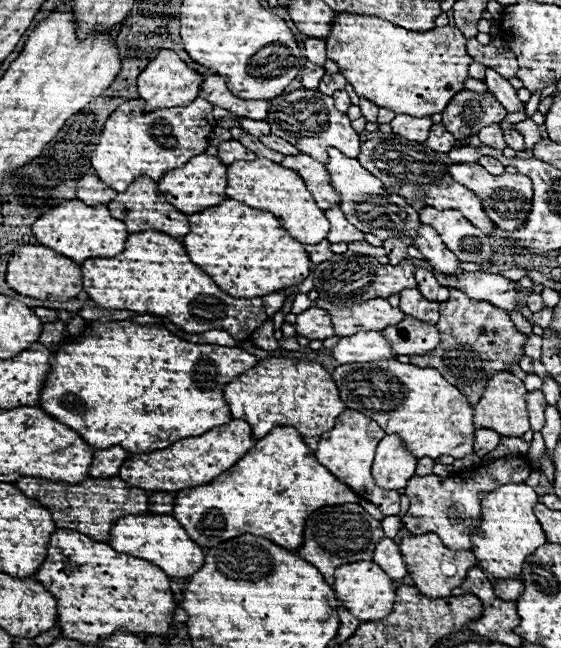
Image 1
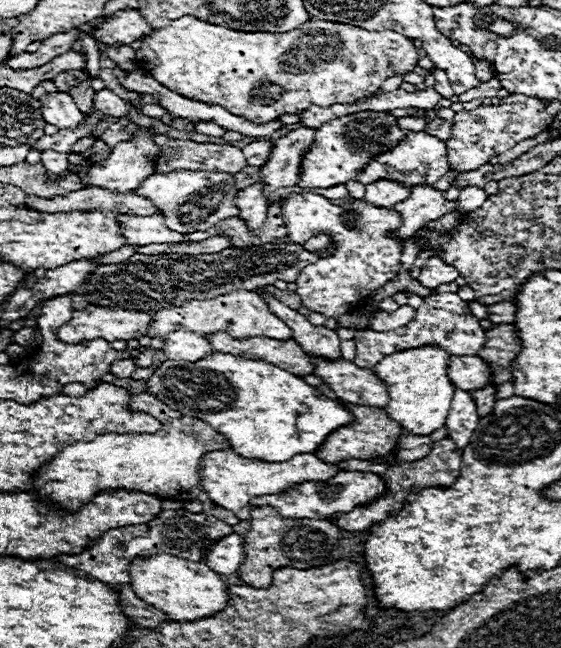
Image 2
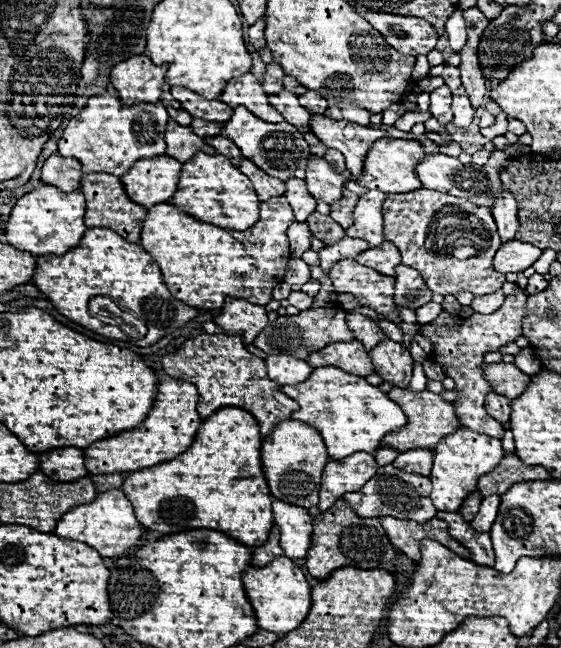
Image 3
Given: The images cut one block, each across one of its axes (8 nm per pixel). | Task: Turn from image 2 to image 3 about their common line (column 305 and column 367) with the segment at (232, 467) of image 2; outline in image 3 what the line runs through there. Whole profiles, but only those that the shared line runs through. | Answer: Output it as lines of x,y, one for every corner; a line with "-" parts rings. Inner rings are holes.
356,452
344,460
330,460
324,468
318,508
326,512
346,492
358,492
378,470
372,454

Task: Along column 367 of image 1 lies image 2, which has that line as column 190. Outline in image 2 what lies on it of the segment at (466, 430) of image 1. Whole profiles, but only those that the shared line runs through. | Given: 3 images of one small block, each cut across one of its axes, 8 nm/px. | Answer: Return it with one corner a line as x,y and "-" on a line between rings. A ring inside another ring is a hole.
216,352
202,362
162,362
148,380
148,392
162,398
172,410
208,422
214,430
226,436
236,454
266,462
284,462
302,452
316,452
328,434
354,422
354,414
344,408
342,400
326,398
316,386
306,384
300,376
264,360
246,360
222,352

